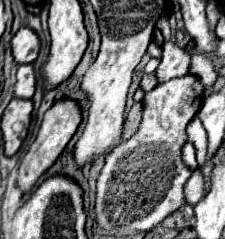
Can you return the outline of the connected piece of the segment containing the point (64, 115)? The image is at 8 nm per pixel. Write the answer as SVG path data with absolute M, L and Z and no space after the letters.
M59 99L43 117L43 123L39 127L39 133L33 141L33 145L29 147L29 151L25 153L23 161L21 161L21 167L19 167L19 177L17 177L17 185L21 187L23 193L27 193L35 183L37 179L55 163L55 159L63 153L63 149L67 147L67 143L71 141L71 137L77 133L79 125L83 121L83 109L77 101L73 99Z

